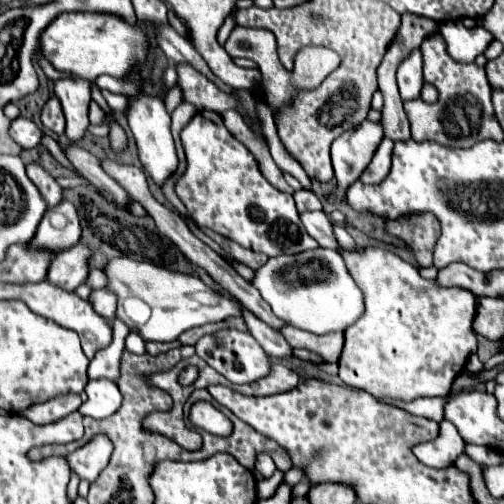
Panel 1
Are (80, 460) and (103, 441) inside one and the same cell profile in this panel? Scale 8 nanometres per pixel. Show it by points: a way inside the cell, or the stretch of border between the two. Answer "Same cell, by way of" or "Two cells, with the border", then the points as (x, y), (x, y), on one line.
Same cell, by way of (90, 451)

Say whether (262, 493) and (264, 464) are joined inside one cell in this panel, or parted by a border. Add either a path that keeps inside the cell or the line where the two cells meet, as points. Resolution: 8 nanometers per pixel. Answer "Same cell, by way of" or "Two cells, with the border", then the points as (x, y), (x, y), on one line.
Two cells, with the border (264, 478), (270, 478), (274, 474), (274, 472), (279, 468)

